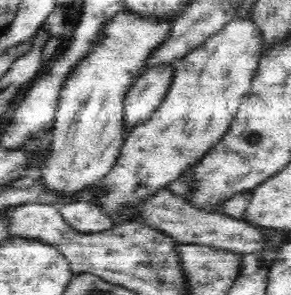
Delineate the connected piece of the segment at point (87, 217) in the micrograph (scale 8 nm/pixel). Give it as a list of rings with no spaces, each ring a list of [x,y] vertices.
[[[71,200],[69,203],[57,203],[55,208],[59,209],[63,219],[79,232],[103,231],[110,229],[114,221],[103,208],[91,201]]]

